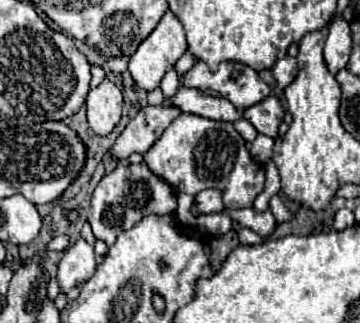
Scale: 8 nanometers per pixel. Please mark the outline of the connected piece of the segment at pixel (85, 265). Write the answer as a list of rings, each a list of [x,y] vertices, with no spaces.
[[[80,238],[64,252],[64,258],[58,264],[56,280],[60,284],[60,292],[66,294],[76,286],[80,288],[86,280],[92,278],[94,270],[96,270],[94,246],[90,246],[84,238]]]

